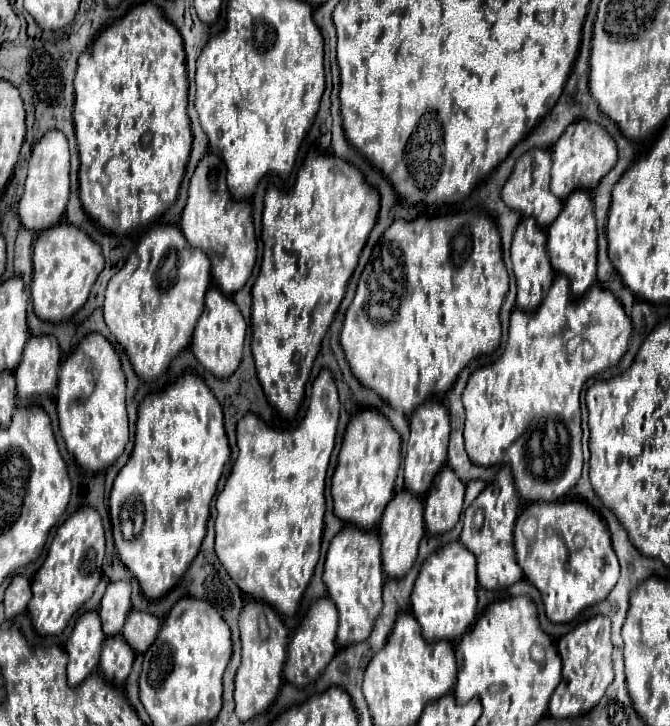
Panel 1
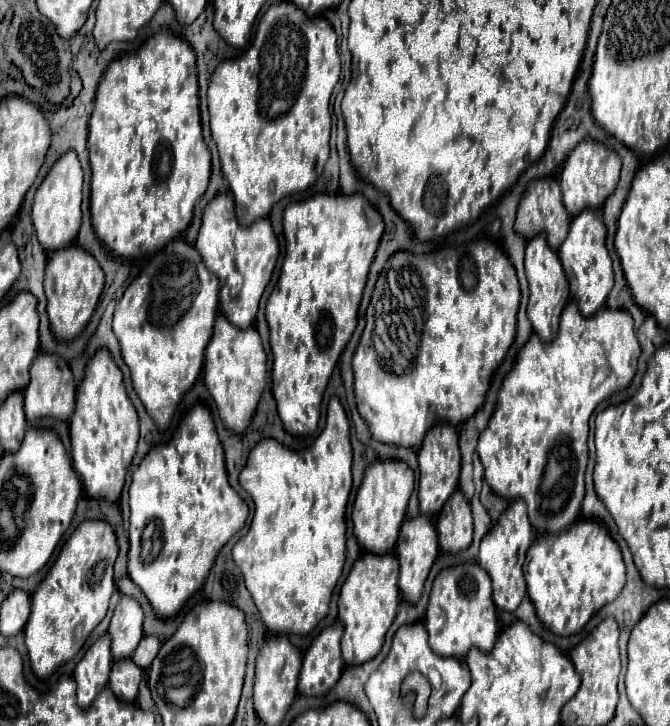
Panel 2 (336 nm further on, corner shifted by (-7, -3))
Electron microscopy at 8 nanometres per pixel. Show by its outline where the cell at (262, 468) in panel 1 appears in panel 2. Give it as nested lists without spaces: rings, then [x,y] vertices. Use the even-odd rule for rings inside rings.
[[[331,397],[325,429],[309,447],[309,463],[279,441],[261,439],[249,453],[247,465],[239,475],[243,489],[249,491],[255,501],[255,515],[247,535],[233,547],[233,561],[245,577],[263,623],[275,635],[307,635],[329,611],[333,587],[345,565],[345,507],[351,493],[351,463],[349,421],[339,397]]]

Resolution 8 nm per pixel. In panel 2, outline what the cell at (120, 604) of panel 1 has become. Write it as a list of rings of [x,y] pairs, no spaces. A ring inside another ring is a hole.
[[[121,597],[119,605],[113,611],[111,625],[109,625],[109,635],[111,635],[111,651],[113,659],[129,659],[143,639],[143,611],[139,603],[131,597]]]

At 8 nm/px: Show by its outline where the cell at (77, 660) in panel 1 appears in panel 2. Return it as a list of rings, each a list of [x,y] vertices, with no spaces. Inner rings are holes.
[[[103,635],[87,649],[73,673],[77,681],[77,705],[81,709],[87,709],[97,697],[97,693],[107,687],[111,663],[111,639],[109,635]]]

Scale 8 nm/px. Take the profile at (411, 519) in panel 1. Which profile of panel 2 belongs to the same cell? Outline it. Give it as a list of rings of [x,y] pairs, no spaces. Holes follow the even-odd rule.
[[[415,517],[415,519],[407,519],[399,531],[399,541],[397,541],[397,559],[401,565],[401,573],[399,573],[399,589],[403,593],[403,599],[409,603],[419,603],[421,593],[423,593],[423,585],[425,579],[437,559],[439,553],[439,545],[437,545],[437,531],[435,525],[427,519],[427,517]]]

